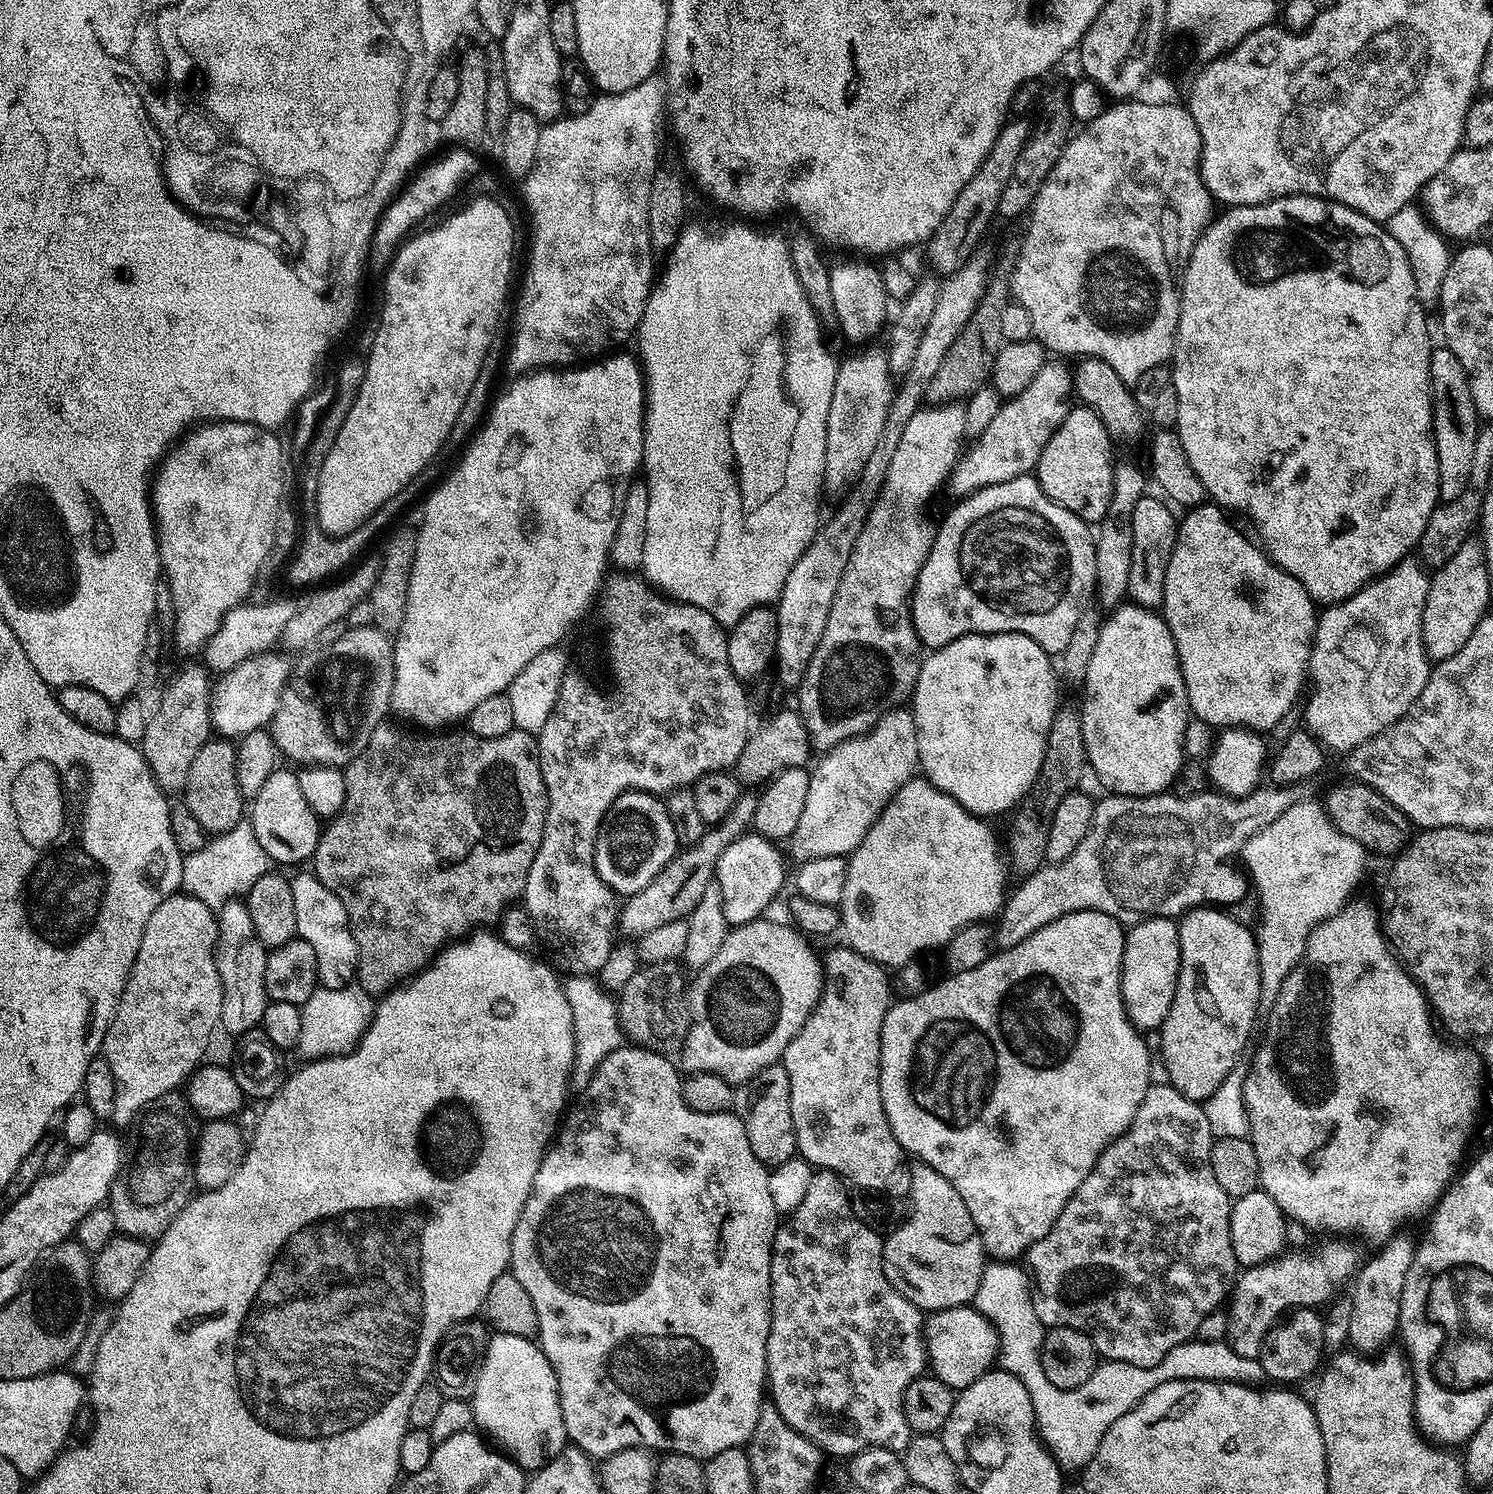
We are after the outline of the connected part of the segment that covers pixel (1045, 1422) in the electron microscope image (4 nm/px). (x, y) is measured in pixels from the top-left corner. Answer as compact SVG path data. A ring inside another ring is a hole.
M1016 1262L985 1263L982 1282L978 1282L974 1307L996 1327L1000 1335L1000 1355L998 1364L1003 1371L1014 1374L1026 1386L1030 1402L1034 1406L1036 1431L1044 1442L1045 1448L1061 1469L1068 1474L1083 1470L1094 1458L1106 1430L1122 1418L1150 1390L1162 1386L1162 1382L1175 1380L1214 1380L1229 1384L1248 1384L1258 1376L1257 1361L1242 1358L1224 1340L1210 1341L1193 1338L1184 1344L1174 1346L1158 1366L1143 1368L1130 1366L1126 1362L1110 1360L1097 1363L1094 1374L1074 1390L1056 1388L1042 1374L1040 1361L1040 1342L1044 1339L1045 1325L1041 1324L1034 1310L1030 1276Z

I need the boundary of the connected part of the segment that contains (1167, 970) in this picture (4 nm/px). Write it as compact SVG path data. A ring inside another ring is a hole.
M1149 916L1137 919L1127 929L1122 954L1120 989L1122 1002L1130 1022L1141 1030L1158 1030L1170 1014L1174 990L1180 973L1180 926L1166 916Z

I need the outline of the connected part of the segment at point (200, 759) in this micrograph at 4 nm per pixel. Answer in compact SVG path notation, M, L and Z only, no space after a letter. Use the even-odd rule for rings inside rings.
M211 738L194 757L182 789L182 800L187 809L201 823L204 831L214 836L230 831L244 816L244 799L238 788L236 764L236 746L226 738Z

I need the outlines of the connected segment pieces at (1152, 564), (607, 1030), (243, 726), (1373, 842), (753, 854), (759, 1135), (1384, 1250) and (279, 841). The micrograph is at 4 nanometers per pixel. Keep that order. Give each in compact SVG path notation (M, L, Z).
M1145 494L1134 506L1134 546L1130 550L1130 582L1127 599L1141 608L1159 609L1166 594L1166 566L1174 554L1178 516L1159 495Z
M572 974L567 978L569 980L563 981L564 993L574 1018L574 1062L570 1084L573 1089L583 1090L602 1061L622 1047L622 1031L617 1001L595 975Z
M279 652L251 656L226 672L215 683L212 693L211 718L217 733L226 738L239 738L250 730L267 727L277 708L283 689L290 681L293 663Z
M1359 782L1352 784L1336 784L1322 799L1324 813L1332 825L1346 838L1354 838L1369 853L1399 853L1406 843L1404 831L1410 828L1410 821L1394 807L1386 797L1378 794L1370 785Z
M745 834L739 836L718 858L714 881L721 887L722 913L730 926L749 924L764 915L766 906L781 890L785 879L784 856L773 841L764 836Z
M783 1063L766 1066L752 1080L735 1089L734 1111L742 1126L746 1126L746 1138L750 1138L750 1150L765 1166L775 1166L797 1155L794 1118L790 1114L790 1078Z
M1397 1234L1379 1245L1380 1253L1361 1263L1354 1279L1351 1281L1352 1309L1348 1312L1348 1340L1353 1349L1361 1354L1377 1353L1389 1343L1391 1336L1397 1335L1400 1326L1400 1303L1402 1302L1402 1286L1406 1282L1406 1274L1410 1270L1410 1262L1414 1262L1416 1244L1408 1236Z
M277 766L274 774L266 778L262 790L250 801L252 815L250 821L253 826L254 837L257 838L262 850L269 861L280 864L300 864L311 861L314 850L320 841L322 831L321 817L310 810L302 789L298 786L298 778L293 769Z

